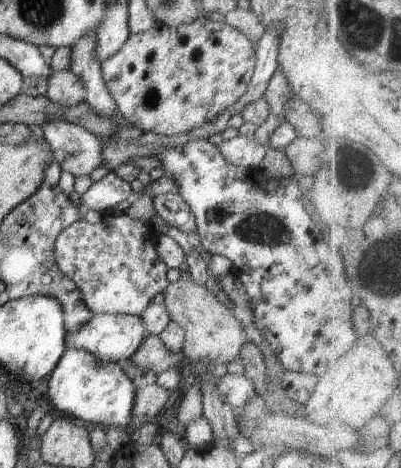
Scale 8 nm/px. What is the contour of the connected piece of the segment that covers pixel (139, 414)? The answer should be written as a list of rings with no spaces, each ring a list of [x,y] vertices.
[[[156,384],[147,385],[137,390],[135,401],[133,401],[133,409],[131,409],[129,427],[135,429],[146,423],[154,422],[170,394],[171,391]]]

